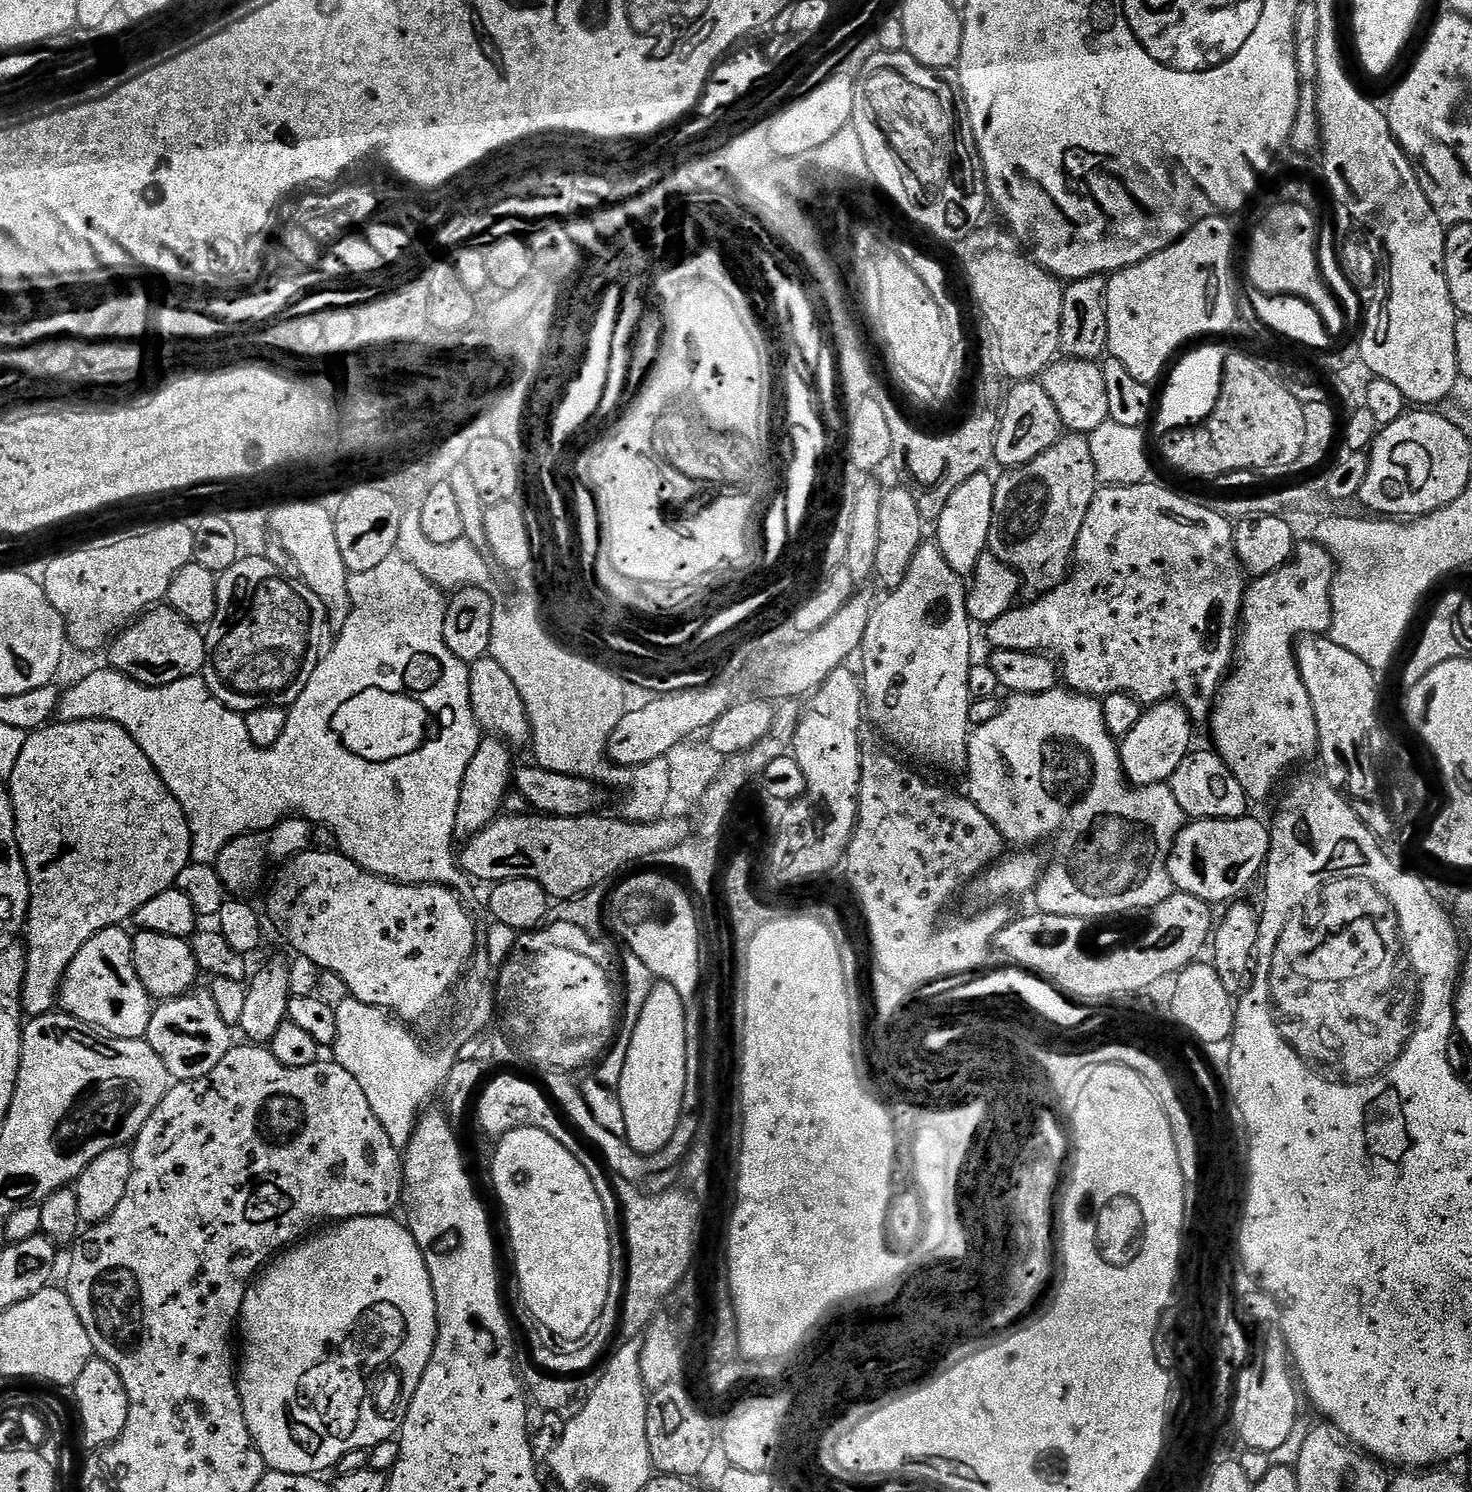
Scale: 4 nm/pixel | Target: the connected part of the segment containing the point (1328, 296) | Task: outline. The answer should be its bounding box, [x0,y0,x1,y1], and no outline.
[1247,203,1346,332]

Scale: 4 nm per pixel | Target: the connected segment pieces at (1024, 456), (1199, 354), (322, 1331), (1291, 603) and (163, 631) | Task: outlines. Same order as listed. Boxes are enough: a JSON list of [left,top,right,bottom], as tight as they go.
[[994,380,1065,469],[1152,346,1227,436],[238,1215,436,1476],[1210,544,1336,801],[107,606,208,688]]

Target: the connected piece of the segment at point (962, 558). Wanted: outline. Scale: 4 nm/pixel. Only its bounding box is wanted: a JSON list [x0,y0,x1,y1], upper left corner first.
[935,471,996,577]

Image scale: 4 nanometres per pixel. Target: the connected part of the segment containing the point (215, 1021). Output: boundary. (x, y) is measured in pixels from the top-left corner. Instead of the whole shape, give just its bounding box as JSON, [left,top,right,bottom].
[146,990,234,1082]

